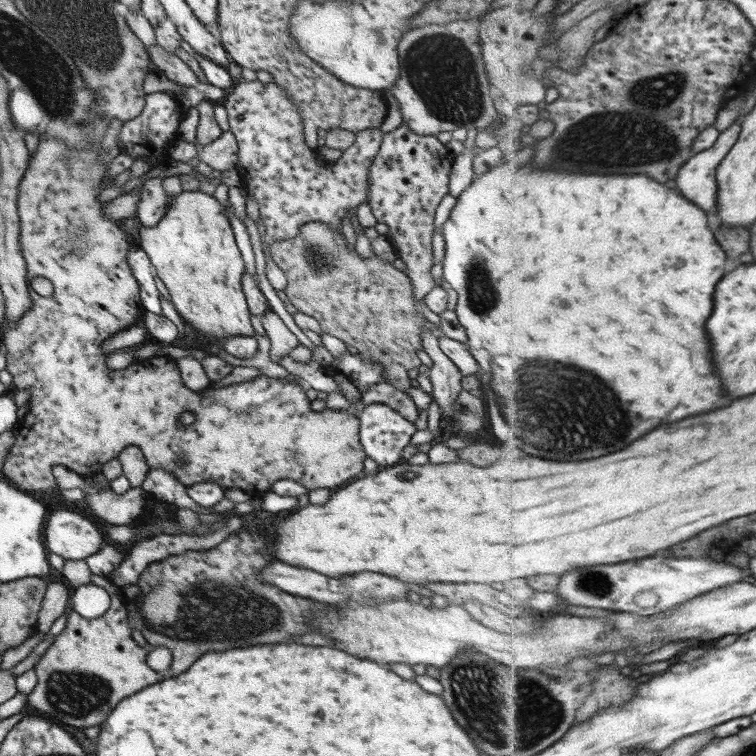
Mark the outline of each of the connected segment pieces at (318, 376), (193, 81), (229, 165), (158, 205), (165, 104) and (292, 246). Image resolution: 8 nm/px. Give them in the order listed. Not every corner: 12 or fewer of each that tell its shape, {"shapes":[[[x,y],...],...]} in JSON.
{"shapes":[[[288,355],[278,363],[307,387],[342,393],[332,375],[315,360]],[[159,45],[149,48],[153,67],[178,85],[201,89],[193,71]],[[232,132],[203,145],[192,160],[221,172],[236,168],[238,144]],[[164,178],[142,183],[136,218],[152,228],[166,214],[170,199]],[[150,94],[122,126],[120,153],[151,168],[169,163],[187,109]],[[324,222],[271,240],[284,292],[403,392],[422,364],[414,285]]]}

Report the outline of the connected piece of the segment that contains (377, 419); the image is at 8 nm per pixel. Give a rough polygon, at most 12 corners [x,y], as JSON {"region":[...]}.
{"region":[[385,403],[357,417],[366,456],[385,467],[403,461],[417,431]]}

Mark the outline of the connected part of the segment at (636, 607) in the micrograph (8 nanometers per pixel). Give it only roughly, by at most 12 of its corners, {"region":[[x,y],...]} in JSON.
{"region":[[644,558],[561,577],[569,604],[669,612],[753,576],[728,562]]}

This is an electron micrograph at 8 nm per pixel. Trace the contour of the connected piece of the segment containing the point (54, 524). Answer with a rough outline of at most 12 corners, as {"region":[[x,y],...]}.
{"region":[[52,511],[44,525],[48,553],[85,560],[106,544],[90,519]]}

